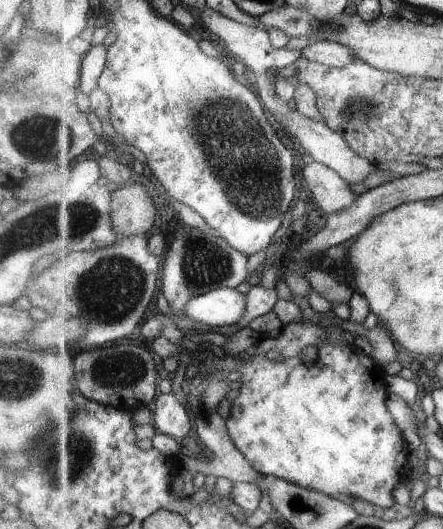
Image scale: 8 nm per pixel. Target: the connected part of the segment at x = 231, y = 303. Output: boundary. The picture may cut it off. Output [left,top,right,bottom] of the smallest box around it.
[185,287,247,327]

